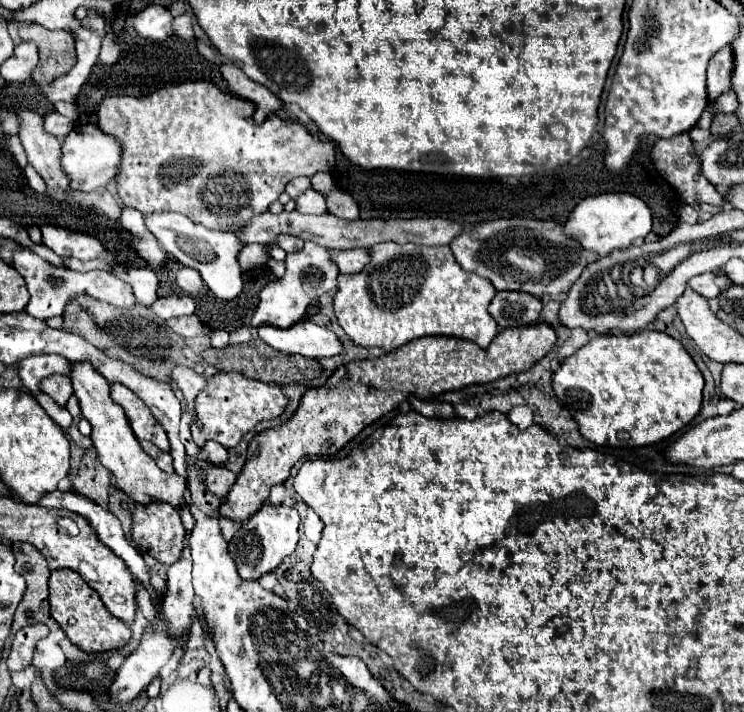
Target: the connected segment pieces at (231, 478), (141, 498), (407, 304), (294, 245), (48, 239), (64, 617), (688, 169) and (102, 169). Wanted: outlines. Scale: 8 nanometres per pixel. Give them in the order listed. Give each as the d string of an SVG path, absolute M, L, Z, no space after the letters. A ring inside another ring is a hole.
M207 467L205 471L205 485L211 493L215 493L219 499L225 499L231 485L235 483L235 475L225 467Z
M75 363L71 371L71 383L75 389L75 395L81 405L83 417L91 423L93 433L93 445L97 449L99 461L111 471L115 485L129 495L135 503L149 505L149 503L169 503L175 509L181 509L187 501L187 479L175 473L165 473L161 471L151 457L143 453L139 447L139 441L133 435L133 429L129 427L129 421L123 413L123 409L113 403L109 395L109 383L99 375L89 363Z
M409 245L409 249L395 251L395 263L391 267L365 267L357 275L339 275L339 289L335 293L335 315L347 337L359 345L359 347L379 347L383 353L389 353L413 339L425 337L425 335L443 335L443 337L455 337L477 343L481 349L489 347L493 337L497 335L497 323L489 315L487 307L491 299L495 297L495 287L481 279L479 275L463 271L449 247L419 247Z
M279 235L279 239L275 241L285 253L291 253L291 251L297 251L299 247L303 247L303 241L301 239L295 239L291 235Z
M41 225L41 235L43 235L43 245L47 245L59 257L91 260L101 255L105 249L97 238L57 225Z
M69 569L51 571L49 577L49 603L51 617L63 627L73 645L83 649L85 653L103 653L111 649L121 649L131 639L131 629L121 619L113 617L105 607L99 595L75 573Z
M679 133L671 139L657 139L653 143L651 149L651 157L653 161L657 161L657 171L677 189L677 193L689 203L689 205L697 205L697 203L711 203L717 207L723 207L723 197L717 193L717 189L703 177L701 169L699 169L699 157L693 149L691 137L689 133Z
M85 125L79 129L73 129L67 139L63 141L61 151L65 151L65 167L69 177L77 177L71 179L71 187L75 187L75 191L93 191L97 187L107 187L107 183L117 175L117 167L121 163L121 143L99 131L99 127L95 125Z

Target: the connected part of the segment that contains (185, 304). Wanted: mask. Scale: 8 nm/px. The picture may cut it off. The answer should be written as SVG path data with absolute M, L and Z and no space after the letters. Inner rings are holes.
M171 295L165 299L157 299L149 309L153 309L155 315L161 319L181 317L181 315L193 315L195 313L195 301L185 295Z

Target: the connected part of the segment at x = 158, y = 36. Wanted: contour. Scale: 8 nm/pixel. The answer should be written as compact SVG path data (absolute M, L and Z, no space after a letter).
M147 5L143 11L135 15L133 27L143 39L163 41L171 35L171 23L173 15L169 13L169 9L159 5Z

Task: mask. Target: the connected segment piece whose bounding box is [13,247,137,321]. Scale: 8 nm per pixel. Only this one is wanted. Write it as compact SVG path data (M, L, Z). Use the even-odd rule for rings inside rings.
M19 249L15 251L13 255L13 267L21 273L21 277L25 279L27 283L27 289L31 293L31 301L27 305L27 313L37 317L37 319L49 319L49 317L55 317L55 315L61 315L67 301L71 301L75 295L91 295L99 301L107 301L111 305L117 305L117 307L135 307L135 295L133 295L133 289L129 283L117 279L115 275L107 273L107 271L87 271L87 273L77 273L77 271L71 271L71 269L61 269L61 267L55 267L51 265L49 261L41 259L39 255L35 255L31 249Z

